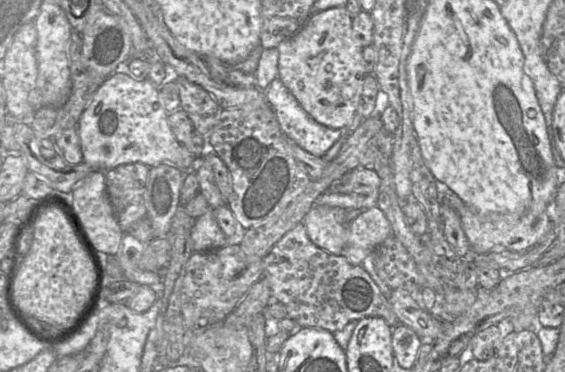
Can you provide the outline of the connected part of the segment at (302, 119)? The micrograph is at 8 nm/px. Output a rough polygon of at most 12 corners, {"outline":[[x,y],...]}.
{"outline":[[279,78],[264,92],[283,134],[323,157],[342,136],[311,118]]}

